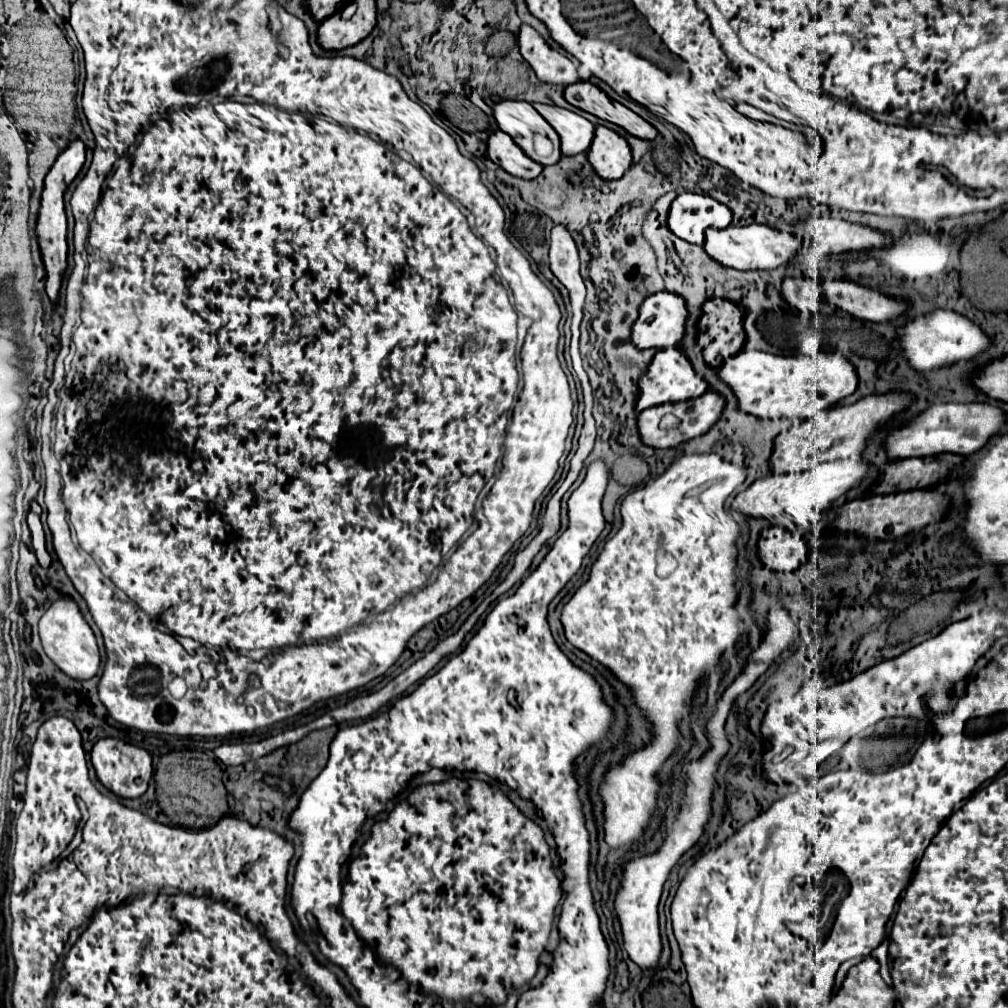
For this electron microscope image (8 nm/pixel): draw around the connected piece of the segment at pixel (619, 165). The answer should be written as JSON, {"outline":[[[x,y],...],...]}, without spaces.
{"outline":[[[598,126],[586,152],[588,162],[602,180],[618,180],[632,164],[630,146],[622,136],[606,126]]]}

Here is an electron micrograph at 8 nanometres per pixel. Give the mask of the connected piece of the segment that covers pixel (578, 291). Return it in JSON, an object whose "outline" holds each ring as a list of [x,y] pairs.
{"outline":[[[554,226],[550,242],[550,270],[562,282],[570,294],[570,316],[572,320],[582,320],[582,306],[586,288],[580,276],[580,258],[578,248],[564,226]]]}

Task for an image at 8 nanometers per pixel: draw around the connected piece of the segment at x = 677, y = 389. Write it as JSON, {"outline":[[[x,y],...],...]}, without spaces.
{"outline":[[[686,366],[684,372],[680,370],[680,376],[676,376],[676,378],[648,378],[648,370],[646,370],[646,374],[640,378],[640,384],[638,384],[638,406],[634,406],[634,408],[638,408],[638,412],[642,412],[642,410],[658,406],[658,404],[698,398],[706,390],[708,390],[708,384],[694,372],[692,366]]]}

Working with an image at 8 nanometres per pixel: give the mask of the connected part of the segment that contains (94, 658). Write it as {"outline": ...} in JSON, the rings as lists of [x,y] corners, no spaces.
{"outline":[[[60,598],[56,600],[40,618],[40,638],[44,652],[48,658],[70,678],[76,680],[88,680],[96,676],[98,666],[100,666],[100,652],[96,644],[96,636],[88,622],[84,620],[78,604],[70,598]]]}

